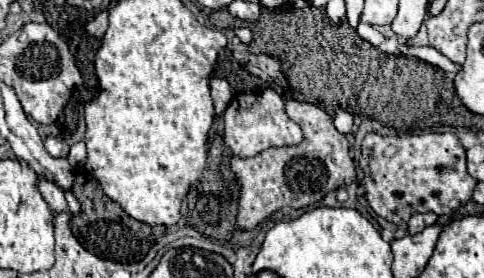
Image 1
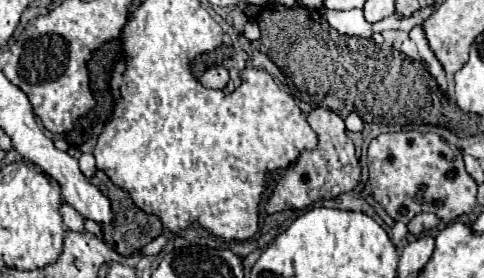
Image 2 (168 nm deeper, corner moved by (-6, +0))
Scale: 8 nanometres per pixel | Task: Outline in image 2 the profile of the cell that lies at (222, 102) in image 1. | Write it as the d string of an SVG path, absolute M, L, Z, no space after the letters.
M214 66L214 68L208 68L204 72L204 76L200 78L200 82L206 86L206 88L214 88L214 90L224 90L226 84L228 84L228 70L224 66Z

